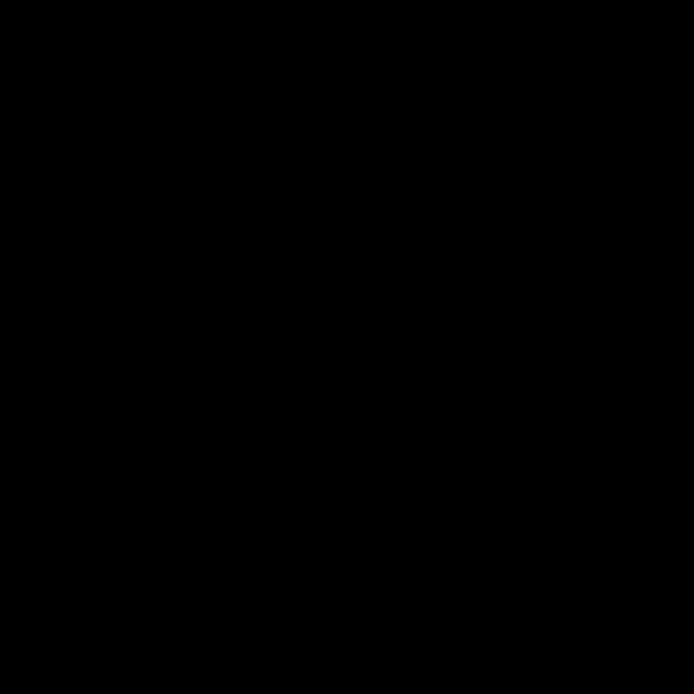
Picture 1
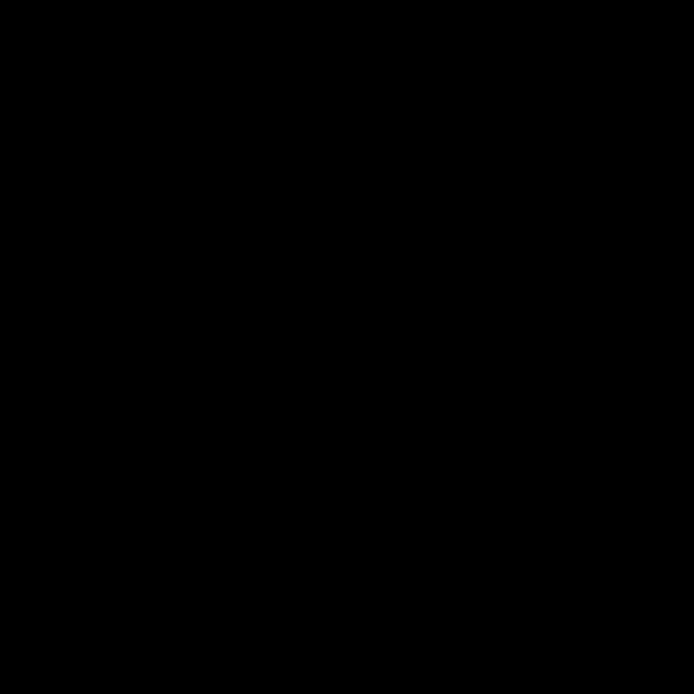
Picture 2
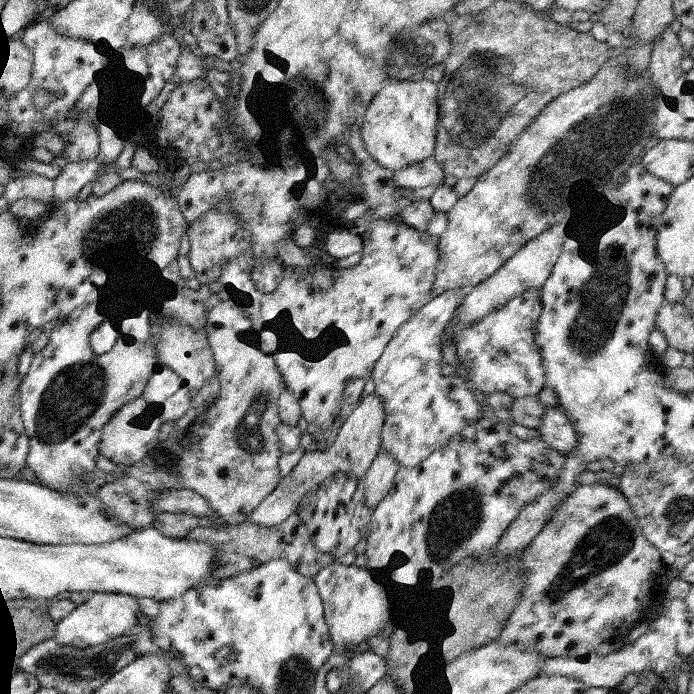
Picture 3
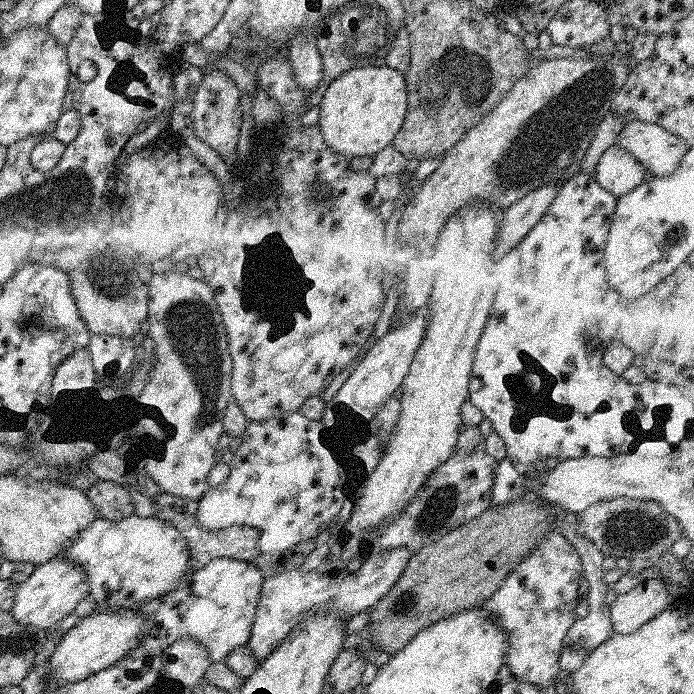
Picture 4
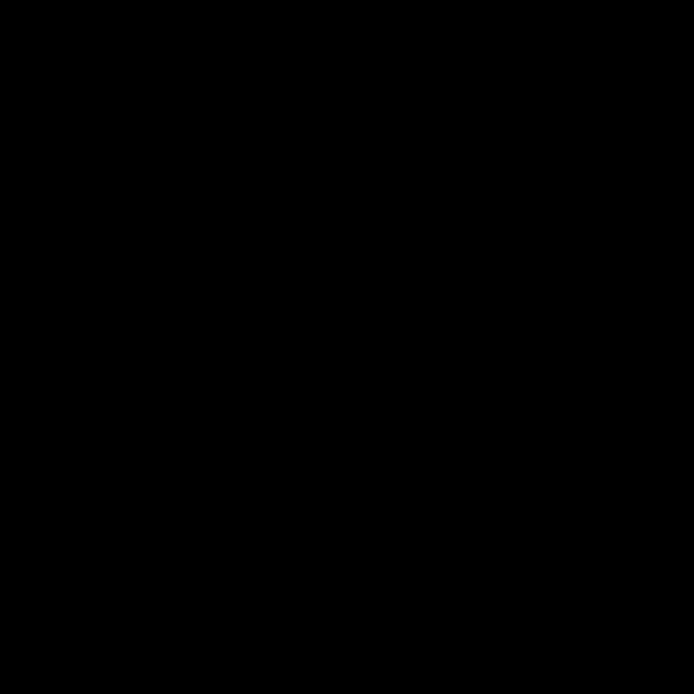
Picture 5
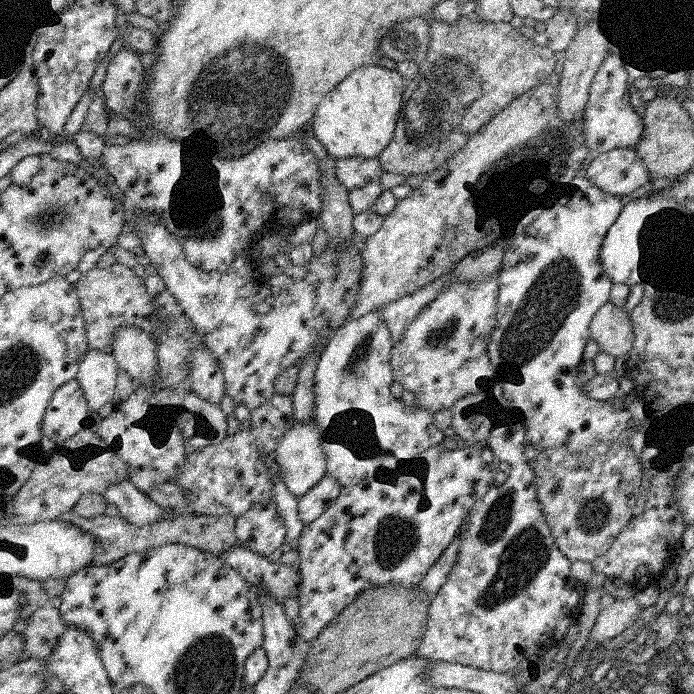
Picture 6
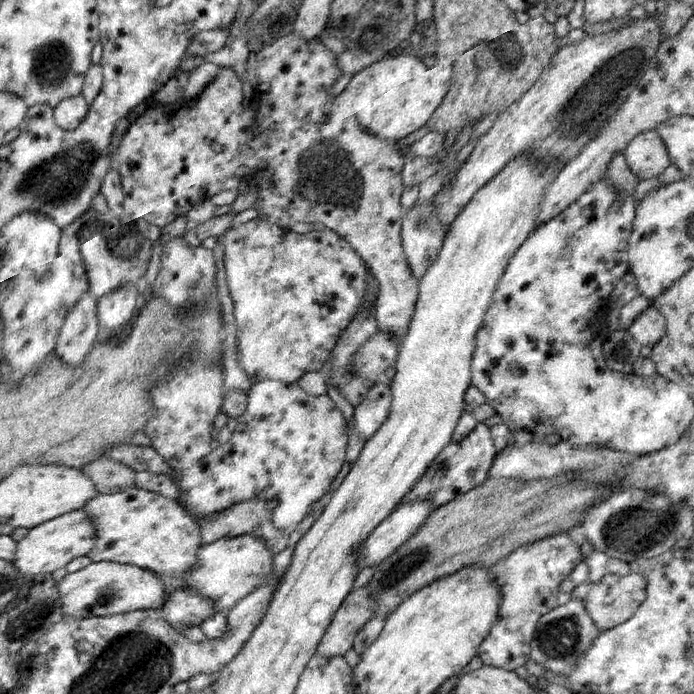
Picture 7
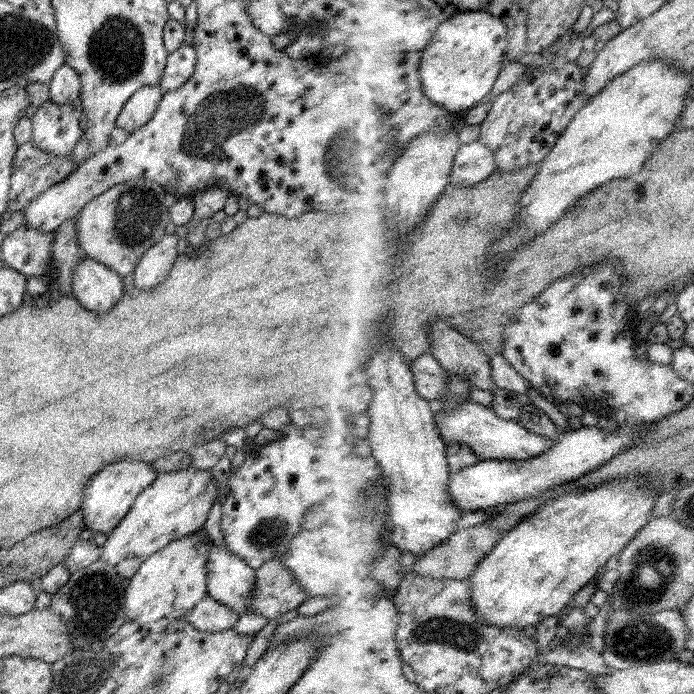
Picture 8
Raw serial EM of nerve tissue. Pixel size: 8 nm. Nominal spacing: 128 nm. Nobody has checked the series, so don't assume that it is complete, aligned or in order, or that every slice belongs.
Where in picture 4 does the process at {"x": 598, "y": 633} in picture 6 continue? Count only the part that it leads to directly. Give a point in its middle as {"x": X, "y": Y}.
{"x": 630, "y": 612}

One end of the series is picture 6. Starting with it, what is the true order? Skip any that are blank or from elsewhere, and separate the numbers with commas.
6, 3, 4, 7, 8

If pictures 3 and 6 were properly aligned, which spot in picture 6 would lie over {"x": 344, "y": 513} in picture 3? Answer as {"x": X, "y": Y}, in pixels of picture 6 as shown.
{"x": 279, "y": 511}

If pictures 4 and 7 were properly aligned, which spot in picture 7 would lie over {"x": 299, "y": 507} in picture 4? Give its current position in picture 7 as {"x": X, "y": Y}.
{"x": 298, "y": 476}

